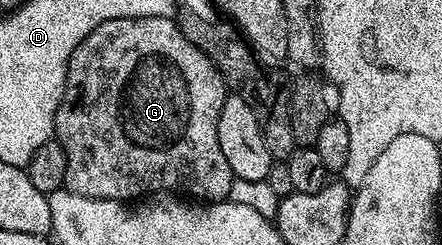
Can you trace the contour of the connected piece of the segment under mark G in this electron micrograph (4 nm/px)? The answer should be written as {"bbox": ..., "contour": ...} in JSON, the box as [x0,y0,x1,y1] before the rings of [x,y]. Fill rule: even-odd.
{"bbox":[53,16,235,202],"contour":[[[148,16],[147,18],[115,18],[111,22],[103,22],[75,46],[75,54],[71,54],[67,66],[67,82],[63,90],[63,98],[59,102],[59,110],[55,114],[53,131],[55,138],[63,146],[67,154],[67,178],[65,187],[70,192],[86,196],[92,200],[119,200],[122,202],[141,198],[144,192],[153,194],[184,194],[201,202],[221,202],[229,195],[235,179],[231,166],[227,166],[227,158],[223,158],[223,150],[219,150],[219,114],[223,110],[223,102],[227,95],[227,85],[217,65],[211,62],[199,46],[195,46],[182,33],[176,19],[167,16]]]}

